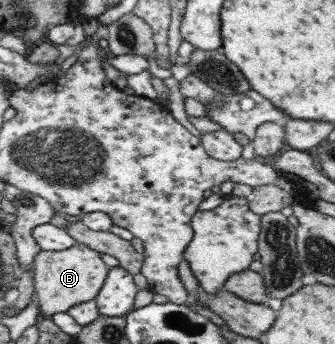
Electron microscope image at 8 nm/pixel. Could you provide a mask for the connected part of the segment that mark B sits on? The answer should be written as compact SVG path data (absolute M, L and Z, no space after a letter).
M72 245L64 250L38 251L34 256L34 276L32 299L38 305L41 316L51 316L93 298L101 290L109 268L102 262L97 250L85 245Z

